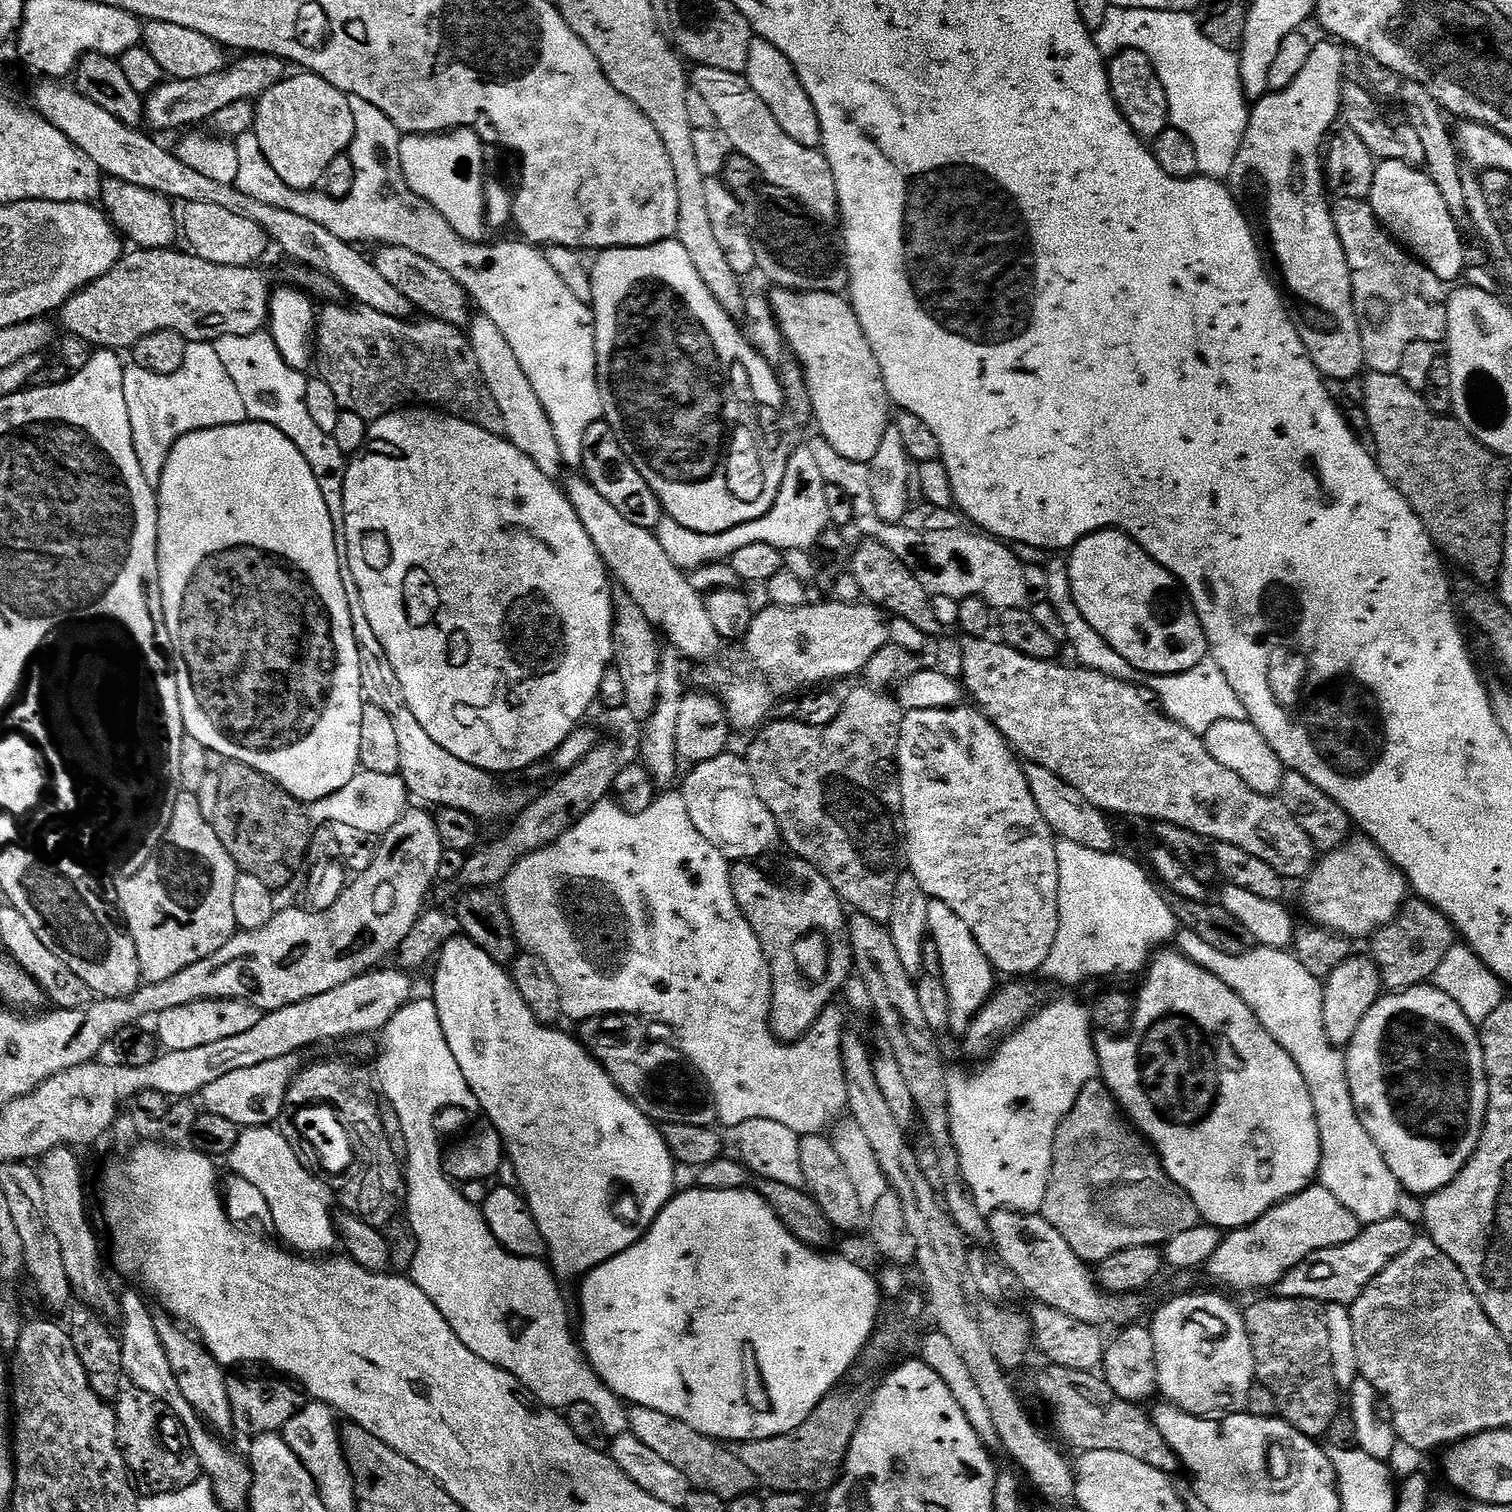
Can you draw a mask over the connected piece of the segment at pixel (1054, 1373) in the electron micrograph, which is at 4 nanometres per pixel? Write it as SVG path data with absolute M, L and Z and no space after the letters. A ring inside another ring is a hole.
M1048 1364L1036 1376L1036 1388L1052 1411L1052 1420L1060 1424L1060 1432L1077 1453L1094 1450L1115 1450L1118 1454L1130 1454L1154 1470L1175 1473L1181 1463L1174 1450L1162 1438L1151 1415L1138 1404L1118 1398L1105 1382L1103 1375L1082 1370L1066 1370L1057 1364Z

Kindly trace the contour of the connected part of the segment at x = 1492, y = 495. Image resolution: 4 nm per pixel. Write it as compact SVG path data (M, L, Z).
M1368 372L1362 380L1364 413L1368 419L1368 436L1376 443L1374 455L1382 474L1406 498L1418 518L1432 535L1432 543L1445 557L1457 560L1468 568L1467 575L1485 586L1492 586L1500 579L1500 564L1504 560L1504 515L1508 492L1508 472L1496 453L1479 444L1448 414L1430 410L1423 395L1415 392L1397 374L1387 376Z

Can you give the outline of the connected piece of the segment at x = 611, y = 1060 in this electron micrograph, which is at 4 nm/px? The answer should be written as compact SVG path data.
M627 1012L592 1016L579 1021L578 1039L603 1064L622 1094L626 1094L626 1098L630 1098L630 1102L634 1102L634 1106L638 1106L638 1110L642 1110L653 1122L661 1125L686 1122L690 1126L713 1127L718 1113L708 1085L698 1083L693 1069L673 1045L672 1049L660 1040L651 1040L644 1024L641 1017Z

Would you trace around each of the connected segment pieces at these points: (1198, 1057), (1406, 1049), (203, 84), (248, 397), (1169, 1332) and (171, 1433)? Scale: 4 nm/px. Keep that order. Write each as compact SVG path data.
M1168 950L1157 951L1151 957L1143 977L1144 985L1141 986L1140 993L1135 993L1132 1027L1123 1034L1113 1035L1116 1036L1113 1040L1108 1034L1095 1037L1096 1057L1100 1063L1099 1075L1136 1131L1156 1149L1170 1178L1175 1184L1182 1186L1182 1190L1186 1190L1190 1198L1194 1198L1194 1206L1198 1206L1201 1217L1213 1228L1245 1228L1247 1224L1253 1224L1255 1220L1262 1218L1262 1214L1270 1211L1275 1204L1281 1204L1284 1200L1297 1196L1302 1190L1313 1187L1320 1170L1320 1135L1314 1102L1310 1098L1306 1078L1302 1078L1302 1070L1294 1066L1294 1058L1290 1058L1290 1054L1286 1054L1286 1050L1282 1050L1282 1046L1278 1046L1276 1039L1268 1033L1266 1026L1258 1022L1254 1010L1250 1010L1250 1006L1246 1006L1246 1002L1242 1002L1242 998L1238 998L1238 994L1234 994L1234 990L1230 990L1230 986L1226 986L1222 978L1210 974L1210 970L1202 970L1202 966L1190 962L1178 950L1164 951Z
M1431 983L1417 984L1415 988L1405 988L1393 991L1391 994L1381 995L1380 999L1374 1002L1374 1006L1370 1006L1366 1018L1362 1018L1358 1031L1348 1043L1344 1061L1348 1071L1350 1094L1354 1098L1358 1118L1362 1122L1362 1126L1366 1126L1366 1134L1370 1134L1370 1138L1374 1138L1378 1150L1382 1150L1382 1154L1386 1158L1386 1166L1390 1166L1394 1178L1398 1178L1401 1189L1405 1193L1413 1192L1414 1195L1420 1196L1419 1198L1427 1198L1432 1193L1446 1187L1464 1169L1466 1162L1470 1162L1470 1158L1482 1138L1482 1130L1486 1122L1488 1072L1484 1070L1484 1051L1478 1039L1477 1025L1468 1023L1466 1014L1462 1014L1458 1002L1454 1002L1454 998L1450 998Z
M244 54L236 59L240 60L234 61L233 64L231 61L221 72L206 74L202 78L165 79L153 92L147 93L143 101L143 119L147 127L157 128L160 132L168 132L171 128L188 130L193 126L200 126L200 123L203 125L218 110L225 109L232 102L259 100L262 94L266 94L266 90L274 90L278 82L288 79L290 75L289 61L280 60L277 56Z
M264 330L253 335L224 335L213 341L213 344L218 358L222 361L222 366L234 380L249 419L255 423L273 425L299 448L320 486L322 498L326 502L326 508L336 532L343 533L345 524L344 482L348 458L334 442L331 434L325 433L314 422L307 408L305 402L309 383L307 375L284 362L273 338Z
M1212 1292L1176 1296L1153 1314L1150 1327L1158 1362L1158 1392L1167 1403L1192 1416L1205 1418L1213 1414L1232 1414L1244 1408L1250 1386L1256 1380L1256 1363L1244 1325L1244 1313L1239 1307L1236 1309L1226 1297Z
M125 1387L114 1401L116 1410L116 1443L124 1455L124 1467L131 1479L145 1493L161 1496L177 1492L201 1479L200 1459L188 1444L188 1431L164 1401L146 1394L146 1390Z

